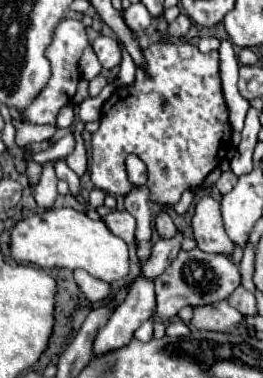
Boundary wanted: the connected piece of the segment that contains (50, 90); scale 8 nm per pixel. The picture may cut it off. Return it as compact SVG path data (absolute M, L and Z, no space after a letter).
M64 19L58 23L52 41L46 49L46 59L52 65L52 75L46 83L46 87L38 93L38 97L24 109L18 109L20 117L26 119L32 125L56 125L56 115L58 111L72 101L74 93L76 93L76 85L78 85L78 61L82 57L82 51L88 47L88 37L86 37L86 29L80 21L74 19Z

